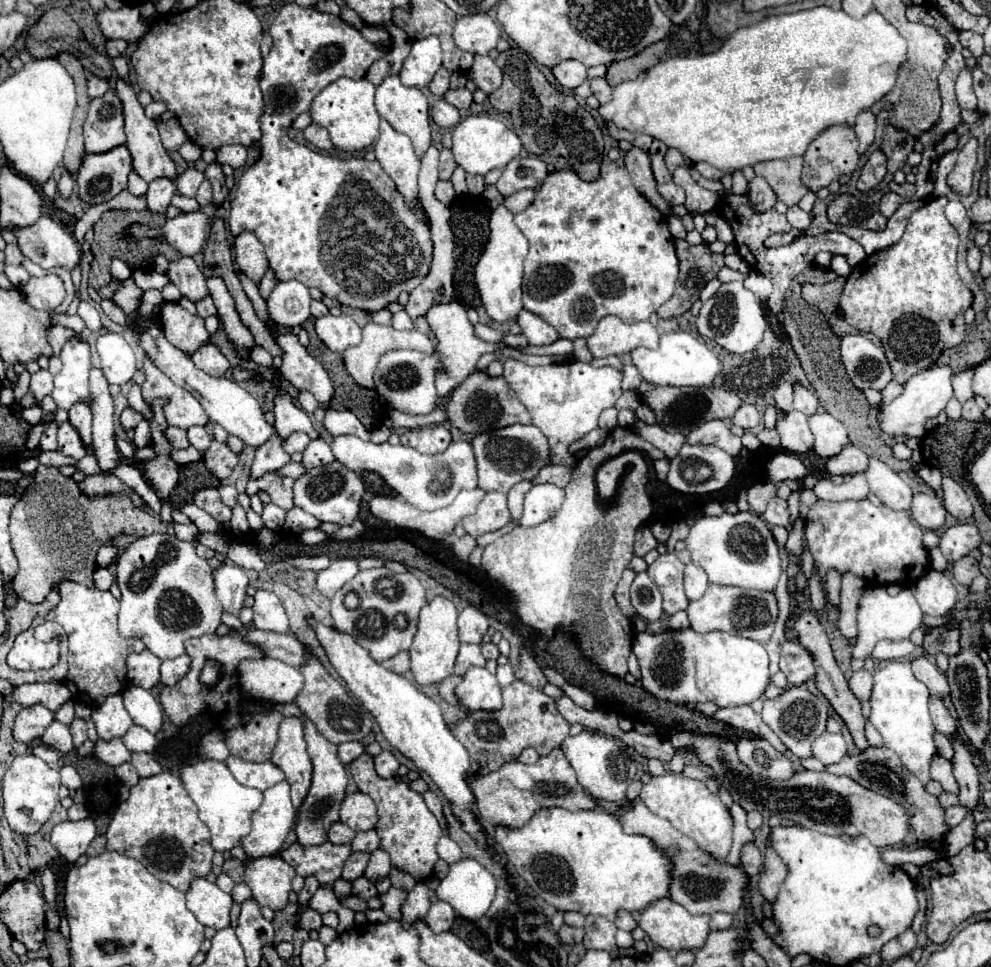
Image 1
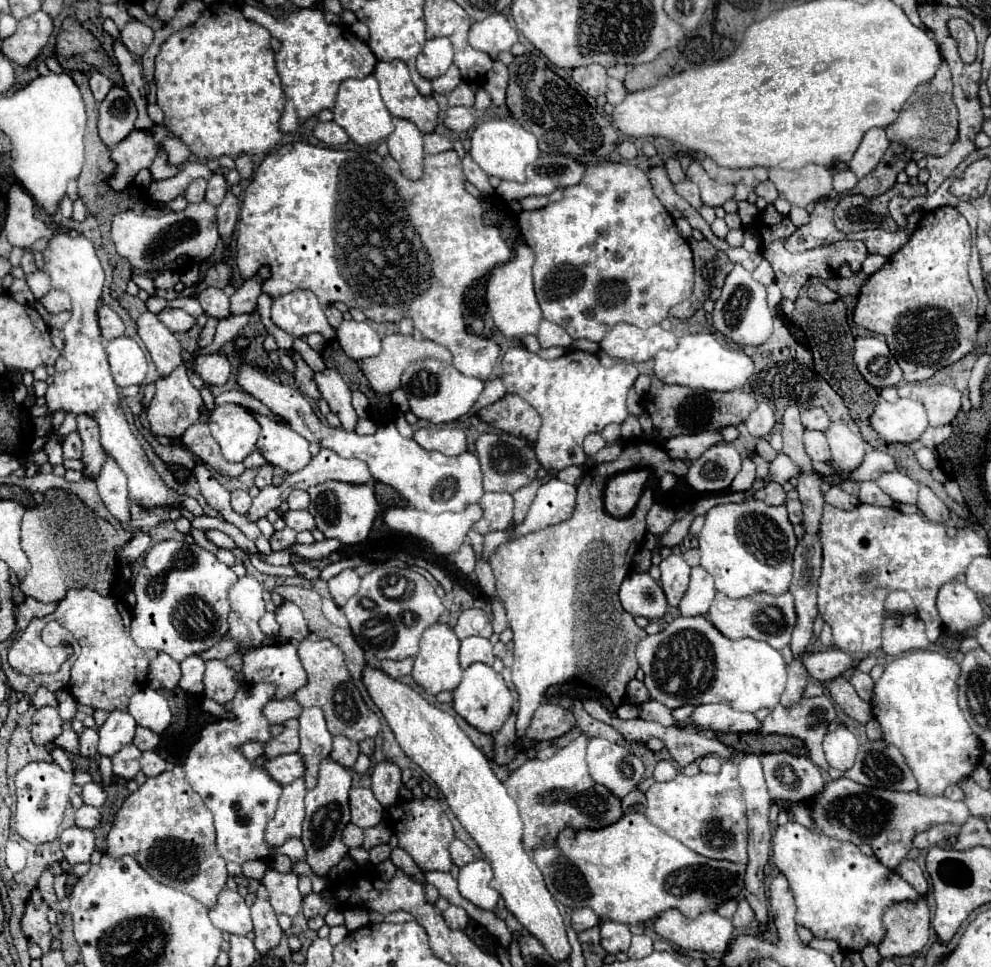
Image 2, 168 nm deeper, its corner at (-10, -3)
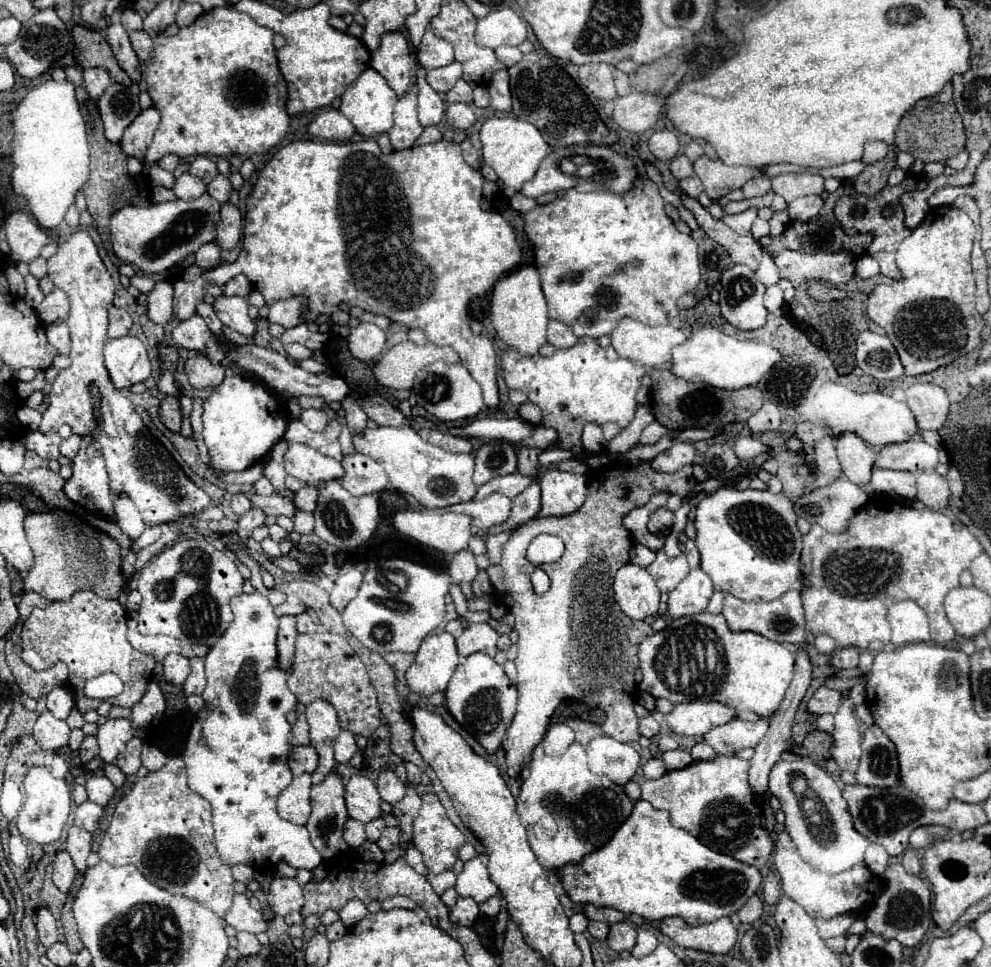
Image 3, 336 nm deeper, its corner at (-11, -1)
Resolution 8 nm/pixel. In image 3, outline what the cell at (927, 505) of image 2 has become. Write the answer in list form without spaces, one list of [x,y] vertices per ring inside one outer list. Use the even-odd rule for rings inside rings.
[[[923,471],[917,473],[917,499],[935,511],[943,511],[949,505],[949,483],[943,475],[935,471]]]

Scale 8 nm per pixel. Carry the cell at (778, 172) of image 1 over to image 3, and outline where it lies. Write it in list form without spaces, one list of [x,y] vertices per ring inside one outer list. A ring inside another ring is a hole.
[[[783,173],[773,177],[771,185],[773,185],[773,191],[781,195],[787,203],[793,201],[795,197],[823,193],[823,177],[809,175],[809,173]]]

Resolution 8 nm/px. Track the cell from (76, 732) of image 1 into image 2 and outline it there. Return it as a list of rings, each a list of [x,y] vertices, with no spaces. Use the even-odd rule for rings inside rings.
[[[84,729],[80,735],[80,755],[94,757],[98,747],[98,731],[96,729]]]

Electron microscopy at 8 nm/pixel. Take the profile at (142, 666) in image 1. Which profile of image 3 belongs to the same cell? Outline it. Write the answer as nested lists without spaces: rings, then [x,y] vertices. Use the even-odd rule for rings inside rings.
[[[177,653],[167,655],[163,661],[163,673],[165,673],[167,681],[171,681],[175,685],[183,685],[189,675],[189,659],[183,655],[177,655]]]

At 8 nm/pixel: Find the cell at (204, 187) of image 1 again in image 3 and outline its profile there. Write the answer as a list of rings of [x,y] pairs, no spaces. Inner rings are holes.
[[[217,175],[209,185],[207,185],[207,193],[211,193],[213,199],[217,199],[219,203],[227,203],[229,201],[229,193],[233,191],[229,179],[225,175]]]

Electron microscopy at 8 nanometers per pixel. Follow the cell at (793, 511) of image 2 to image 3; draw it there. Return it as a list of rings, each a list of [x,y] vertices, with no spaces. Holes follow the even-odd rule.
[[[839,477],[831,485],[799,497],[795,501],[795,513],[809,523],[821,525],[829,533],[839,533],[867,499],[867,493],[859,485],[851,483],[847,477]]]

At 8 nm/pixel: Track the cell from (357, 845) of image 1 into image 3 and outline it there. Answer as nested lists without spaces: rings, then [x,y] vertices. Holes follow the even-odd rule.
[[[381,817],[369,821],[369,823],[367,823],[367,839],[369,839],[369,841],[377,841],[377,839],[381,837],[381,833],[383,833],[385,827],[387,827],[387,825],[385,825],[385,821],[383,821]]]

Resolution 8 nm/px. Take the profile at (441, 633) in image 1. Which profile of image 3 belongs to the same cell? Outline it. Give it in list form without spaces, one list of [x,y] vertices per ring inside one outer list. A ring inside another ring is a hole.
[[[447,631],[431,633],[423,639],[413,665],[405,671],[407,685],[411,691],[425,697],[433,695],[435,691],[445,691],[459,661],[463,659],[457,653],[455,637],[451,637]]]

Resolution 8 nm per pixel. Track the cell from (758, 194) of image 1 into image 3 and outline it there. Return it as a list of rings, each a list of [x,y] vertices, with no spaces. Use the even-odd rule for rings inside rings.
[[[767,175],[755,177],[755,179],[747,181],[747,183],[741,187],[745,199],[749,199],[749,197],[761,197],[761,195],[765,195],[769,189],[771,189],[771,181],[769,181]]]

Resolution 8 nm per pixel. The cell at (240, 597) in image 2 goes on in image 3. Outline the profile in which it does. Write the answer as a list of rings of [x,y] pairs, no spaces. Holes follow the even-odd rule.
[[[243,593],[231,599],[231,609],[235,613],[229,629],[219,637],[205,657],[207,687],[203,691],[205,709],[199,711],[199,719],[193,723],[189,741],[183,751],[183,761],[187,765],[189,789],[205,797],[213,807],[213,827],[215,827],[215,847],[219,857],[227,865],[257,865],[271,861],[287,861],[295,869],[315,869],[321,865],[323,857],[309,841],[309,831],[303,825],[289,823],[281,819],[275,811],[275,801],[279,793],[291,783],[293,775],[287,767],[287,755],[291,753],[291,725],[287,723],[287,713],[295,709],[297,699],[287,689],[287,671],[281,671],[277,663],[277,627],[279,619],[273,613],[271,603],[261,593]]]

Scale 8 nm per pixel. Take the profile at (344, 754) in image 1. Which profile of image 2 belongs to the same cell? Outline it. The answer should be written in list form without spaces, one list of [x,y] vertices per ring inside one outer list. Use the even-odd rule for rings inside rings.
[[[334,737],[334,745],[332,745],[330,757],[332,757],[336,763],[340,763],[340,765],[344,765],[344,767],[354,767],[358,755],[360,755],[358,743],[354,743],[354,741],[346,739],[346,737]]]

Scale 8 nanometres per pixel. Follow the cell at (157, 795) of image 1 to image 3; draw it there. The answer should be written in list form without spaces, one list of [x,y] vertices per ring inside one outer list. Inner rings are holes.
[[[171,757],[165,763],[165,767],[141,777],[131,787],[131,791],[121,797],[121,801],[113,811],[105,837],[101,841],[99,857],[111,865],[127,865],[127,863],[135,865],[155,885],[171,893],[195,899],[201,905],[207,905],[217,917],[223,917],[231,909],[231,901],[235,895],[233,891],[235,879],[231,875],[231,867],[219,861],[219,853],[213,843],[211,805],[187,787],[187,773],[181,757]]]

